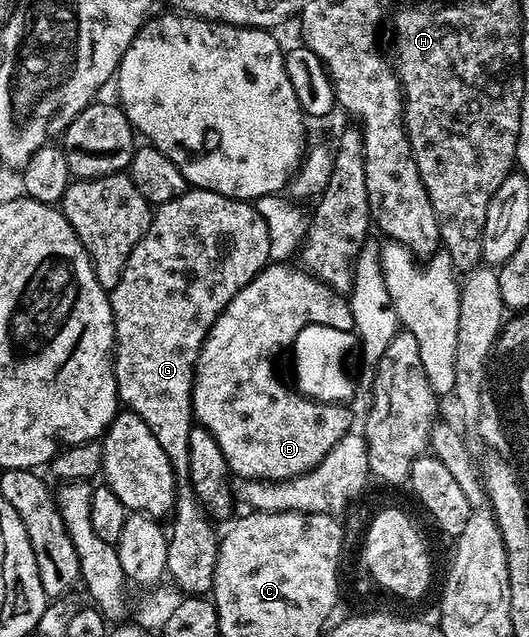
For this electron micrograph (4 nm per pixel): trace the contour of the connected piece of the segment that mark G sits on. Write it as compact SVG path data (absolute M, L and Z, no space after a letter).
M190 188L182 196L155 207L152 223L146 228L142 240L138 240L134 252L130 252L118 284L110 291L112 319L114 319L114 328L116 329L116 352L114 355L116 359L116 391L121 403L127 409L134 411L144 421L146 428L150 428L150 432L154 432L154 440L158 440L158 444L162 447L162 452L166 452L166 460L170 460L170 468L174 472L174 480L176 481L176 504L174 513L170 518L172 530L170 526L170 533L168 534L168 551L166 552L167 577L169 579L172 578L173 584L179 586L180 589L184 590L182 592L188 596L204 596L211 591L212 581L214 580L214 568L218 560L218 548L220 547L218 530L216 534L215 528L212 527L214 525L213 519L208 511L204 509L204 505L196 498L196 489L192 487L192 481L190 480L190 432L194 425L192 416L192 385L196 375L196 361L200 356L200 349L210 332L210 328L214 324L214 320L218 320L218 316L224 311L226 304L230 304L230 300L234 300L234 296L238 296L238 292L242 288L246 288L246 284L250 284L250 280L254 280L254 276L258 276L258 272L262 272L264 267L269 265L269 262L270 232L266 232L266 220L262 220L262 216L256 211L255 205L251 201L222 196L218 192L210 192L209 190Z

